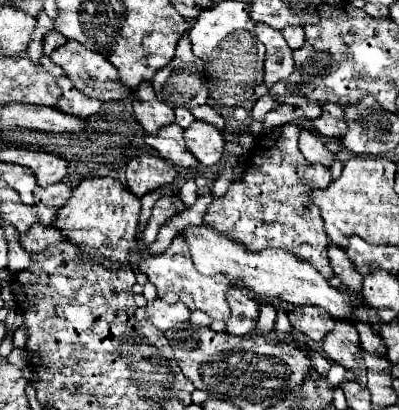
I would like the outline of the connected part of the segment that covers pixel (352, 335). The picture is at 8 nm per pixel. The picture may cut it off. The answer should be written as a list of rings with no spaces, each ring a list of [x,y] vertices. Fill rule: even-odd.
[[[337,320],[335,328],[323,338],[323,352],[329,360],[341,364],[343,368],[351,368],[355,373],[354,380],[366,386],[367,376],[359,346],[359,334],[353,322]]]

